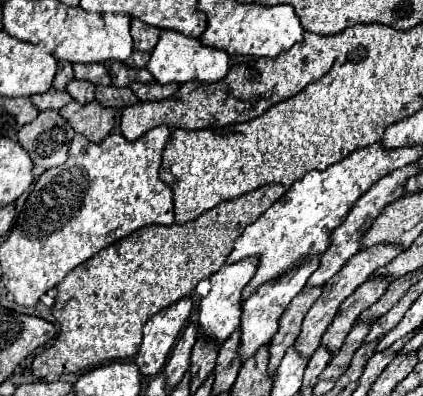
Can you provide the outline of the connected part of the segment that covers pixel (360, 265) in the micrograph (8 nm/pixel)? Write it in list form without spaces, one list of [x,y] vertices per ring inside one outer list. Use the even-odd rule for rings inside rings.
[[[373,245],[373,249],[363,249],[359,251],[337,275],[333,275],[327,283],[325,283],[325,289],[323,289],[323,295],[313,303],[313,307],[309,309],[309,313],[305,315],[303,319],[303,329],[301,329],[301,335],[297,337],[295,341],[295,347],[299,353],[303,353],[305,357],[313,355],[313,351],[321,345],[321,337],[325,333],[325,329],[331,325],[333,317],[337,315],[341,303],[357,289],[361,287],[379,267],[385,267],[387,263],[391,263],[399,253],[403,253],[405,249],[401,249],[399,245]]]

